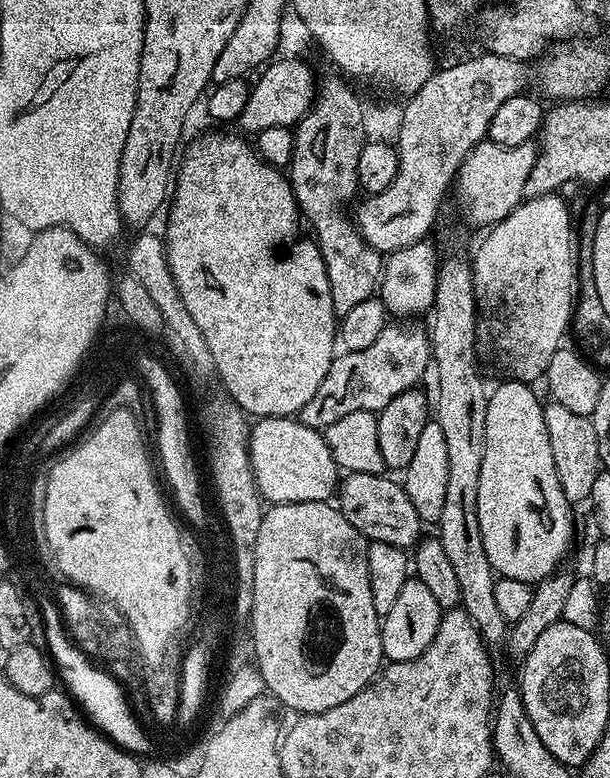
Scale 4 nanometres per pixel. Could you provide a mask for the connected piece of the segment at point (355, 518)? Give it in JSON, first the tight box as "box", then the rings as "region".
{"box":[338,473,422,549],"region":[[[347,473],[338,484],[338,507],[340,512],[364,535],[369,542],[390,542],[390,546],[411,549],[421,539],[422,521],[418,510],[406,494],[403,483],[399,479],[391,480],[388,474]]]}

